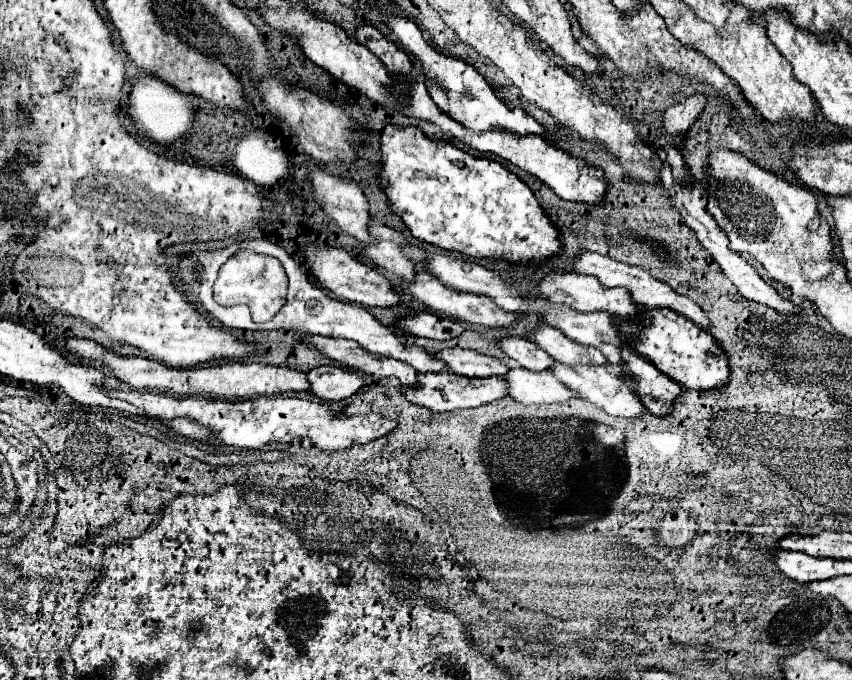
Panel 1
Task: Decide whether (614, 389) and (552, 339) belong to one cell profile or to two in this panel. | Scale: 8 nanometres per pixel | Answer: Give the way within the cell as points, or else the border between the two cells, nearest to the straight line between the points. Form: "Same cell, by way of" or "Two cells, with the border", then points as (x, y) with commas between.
Two cells, with the border (555, 362), (566, 364), (570, 367), (576, 367), (580, 365), (596, 367), (596, 365), (605, 365), (608, 363)

